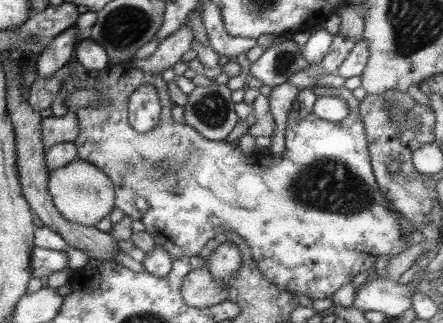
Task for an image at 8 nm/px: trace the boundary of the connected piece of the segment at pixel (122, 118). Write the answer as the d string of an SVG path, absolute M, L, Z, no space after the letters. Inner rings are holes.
M75 58L69 65L72 67L71 75L50 105L52 115L63 117L68 112L64 104L65 96L73 90L92 87L109 97L107 107L97 106L75 112L80 122L80 135L73 142L77 146L78 157L96 164L111 178L116 191L116 207L133 220L142 221L145 231L170 253L172 259L198 256L205 243L216 235L234 231L252 248L252 258L273 285L314 300L331 298L340 287L360 280L374 266L379 255L391 258L411 245L405 239L399 216L387 208L389 201L380 192L374 179L360 114L360 101L345 86L331 91L331 95L342 97L348 103L350 114L347 119L333 123L317 117L312 107L318 95L313 89L303 89L297 94L288 113L285 151L280 156L269 157L267 161L265 155L259 157L253 153L249 161L249 157L243 155L237 147L231 147L223 140L205 139L194 127L184 122L175 122L171 116L175 104L171 101L162 74L144 72L123 62L120 65L110 64L101 70L87 69ZM141 86L157 88L162 105L160 124L145 134L133 130L128 119L130 95Z

